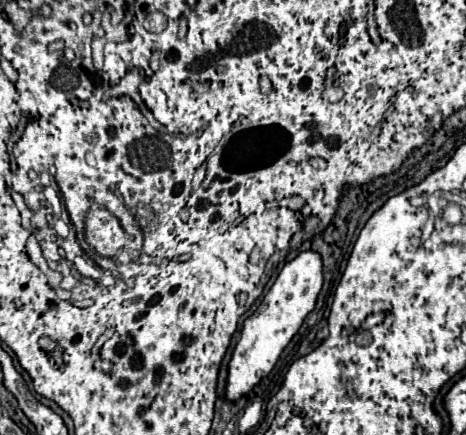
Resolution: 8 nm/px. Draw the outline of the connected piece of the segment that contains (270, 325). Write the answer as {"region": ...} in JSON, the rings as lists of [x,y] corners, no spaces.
{"region":[[[314,250],[300,252],[294,260],[286,262],[280,270],[276,282],[264,296],[264,300],[258,304],[258,308],[244,320],[240,340],[234,348],[232,360],[228,364],[228,386],[226,386],[226,398],[238,400],[240,396],[248,394],[258,382],[258,372],[268,375],[286,348],[286,344],[292,340],[292,336],[302,326],[308,312],[312,312],[318,292],[322,288],[322,256]]]}

